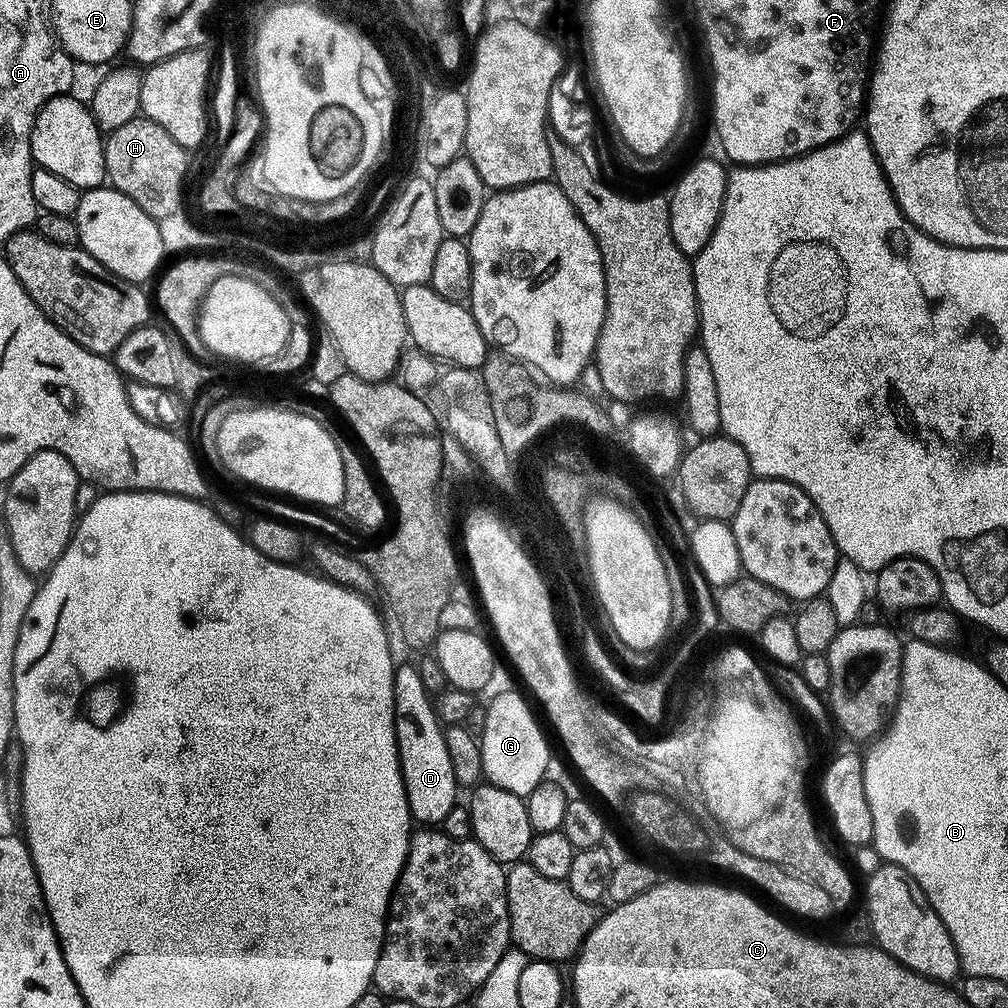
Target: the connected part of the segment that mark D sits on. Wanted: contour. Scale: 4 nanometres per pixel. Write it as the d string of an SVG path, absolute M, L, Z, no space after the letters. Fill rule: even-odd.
M397 667L394 682L394 702L396 703L396 741L400 751L400 769L404 775L404 785L408 795L408 805L412 811L412 819L420 826L440 826L443 820L452 816L456 808L456 764L452 761L452 748L444 737L445 725L441 723L436 712L433 697L419 667Z

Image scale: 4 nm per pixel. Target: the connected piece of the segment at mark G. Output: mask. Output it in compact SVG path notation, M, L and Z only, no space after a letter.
M504 692L493 698L488 708L488 717L484 720L484 741L480 744L480 752L484 755L487 783L525 798L545 783L547 776L544 775L552 764L548 740L531 706L516 692Z

